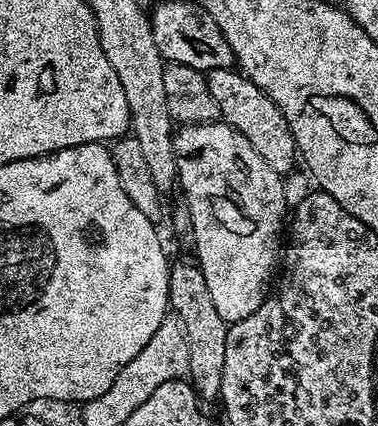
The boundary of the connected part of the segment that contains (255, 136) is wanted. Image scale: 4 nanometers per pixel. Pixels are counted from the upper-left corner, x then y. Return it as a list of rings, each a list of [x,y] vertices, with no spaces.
[[[233,67],[207,72],[206,81],[208,94],[212,94],[212,102],[216,102],[219,117],[232,125],[244,138],[248,138],[248,142],[252,142],[252,150],[256,150],[256,154],[260,154],[260,158],[268,162],[268,167],[276,170],[276,174],[283,178],[295,171],[296,149],[292,130],[276,102],[272,102],[272,98],[265,96],[247,76]]]

